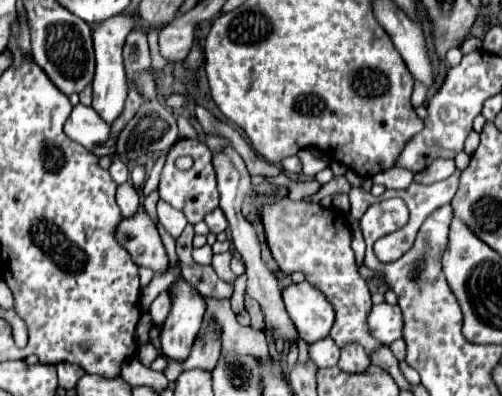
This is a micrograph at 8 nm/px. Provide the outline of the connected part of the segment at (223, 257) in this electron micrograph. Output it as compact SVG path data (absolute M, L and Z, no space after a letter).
M224 251L224 253L216 253L214 255L214 261L212 261L212 267L214 267L214 271L224 279L224 281L234 281L236 279L236 275L232 273L232 269L230 269L230 261L232 261L232 253L230 251Z

